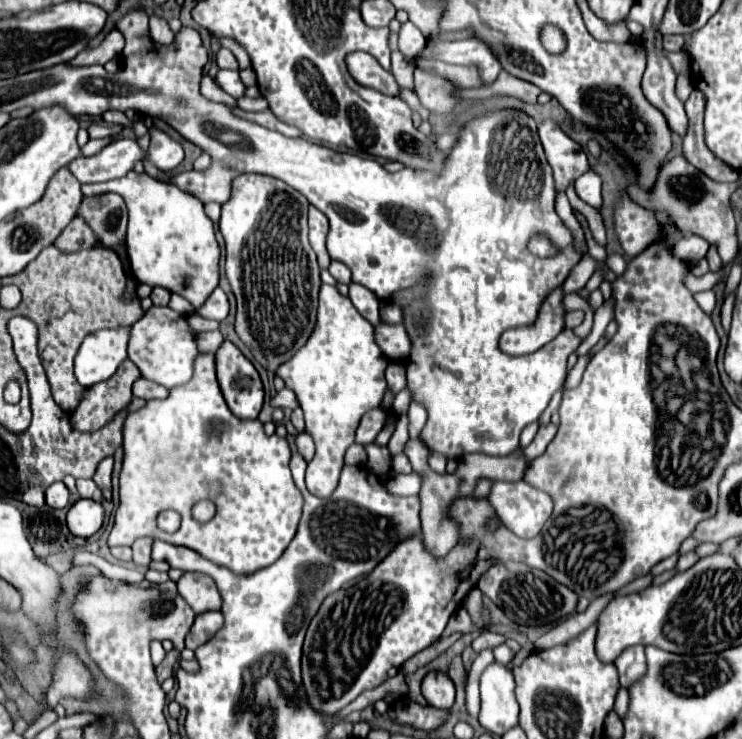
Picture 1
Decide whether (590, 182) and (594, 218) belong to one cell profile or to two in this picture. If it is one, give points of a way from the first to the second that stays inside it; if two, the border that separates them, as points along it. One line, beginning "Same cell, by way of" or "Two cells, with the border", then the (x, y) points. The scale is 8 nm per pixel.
Two cells, with the border (573, 183), (580, 200), (599, 211)

